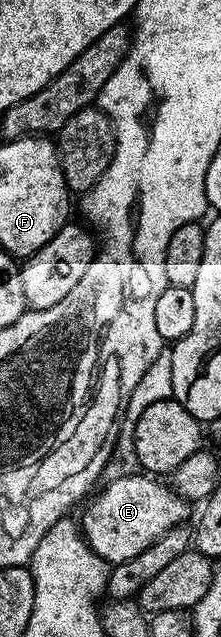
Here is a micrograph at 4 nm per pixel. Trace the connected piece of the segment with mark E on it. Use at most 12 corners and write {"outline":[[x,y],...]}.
{"outline":[[132,474],[102,485],[85,539],[108,565],[129,562],[187,524],[170,483]]}

